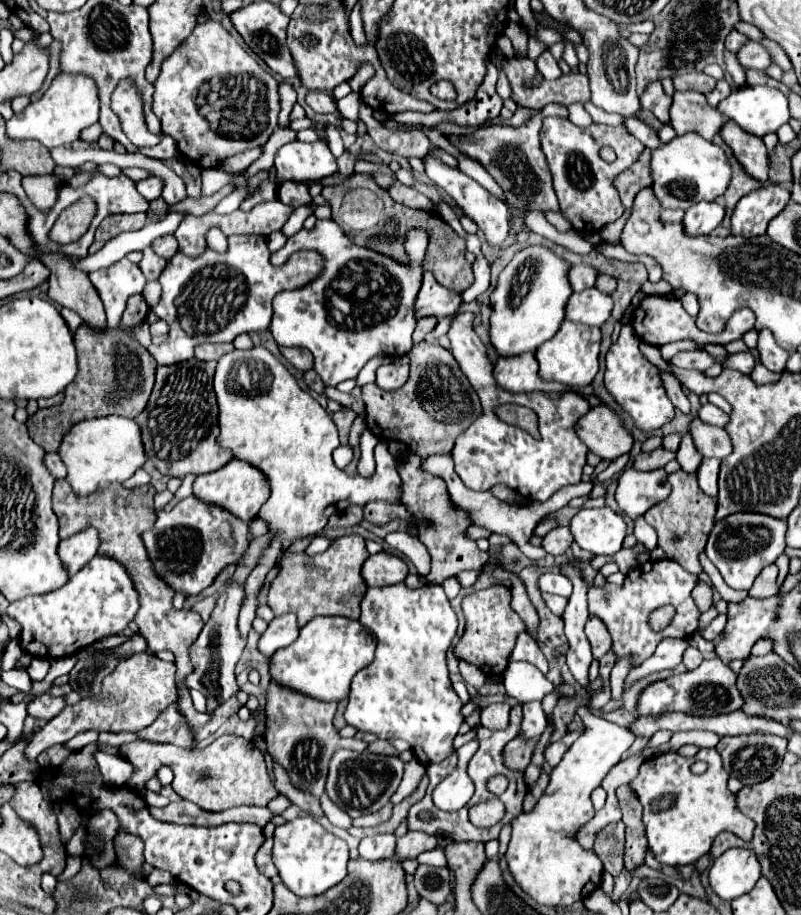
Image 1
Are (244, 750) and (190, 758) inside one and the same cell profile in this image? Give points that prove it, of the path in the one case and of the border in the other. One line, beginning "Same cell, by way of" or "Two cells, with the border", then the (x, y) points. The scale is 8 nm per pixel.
Same cell, by way of (217, 762)

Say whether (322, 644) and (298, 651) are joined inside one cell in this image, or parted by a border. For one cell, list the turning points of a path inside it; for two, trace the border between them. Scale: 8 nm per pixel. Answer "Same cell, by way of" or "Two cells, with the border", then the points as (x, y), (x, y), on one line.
Same cell, by way of (310, 642)

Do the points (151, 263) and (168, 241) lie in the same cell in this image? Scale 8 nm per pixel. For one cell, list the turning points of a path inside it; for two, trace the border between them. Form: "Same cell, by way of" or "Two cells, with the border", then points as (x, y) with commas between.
Two cells, with the border (150, 246), (152, 247), (156, 255), (159, 255), (160, 257), (167, 259), (168, 261)

